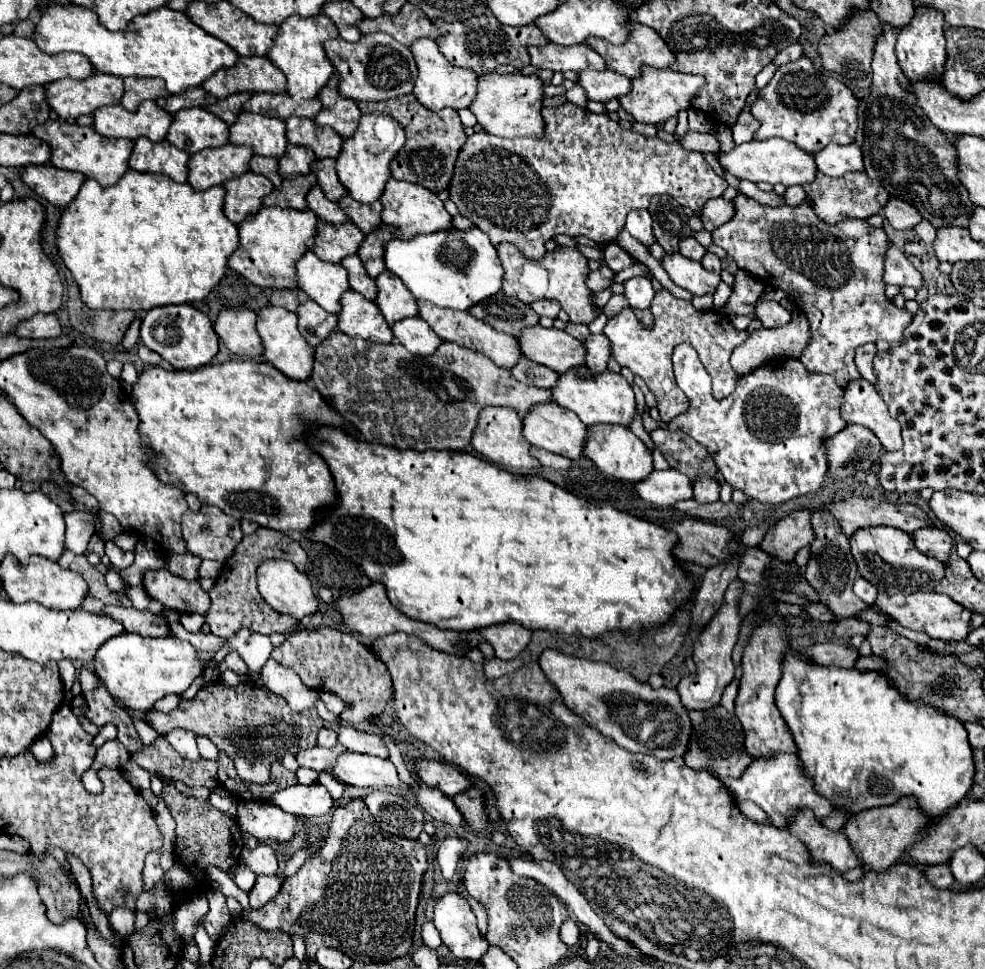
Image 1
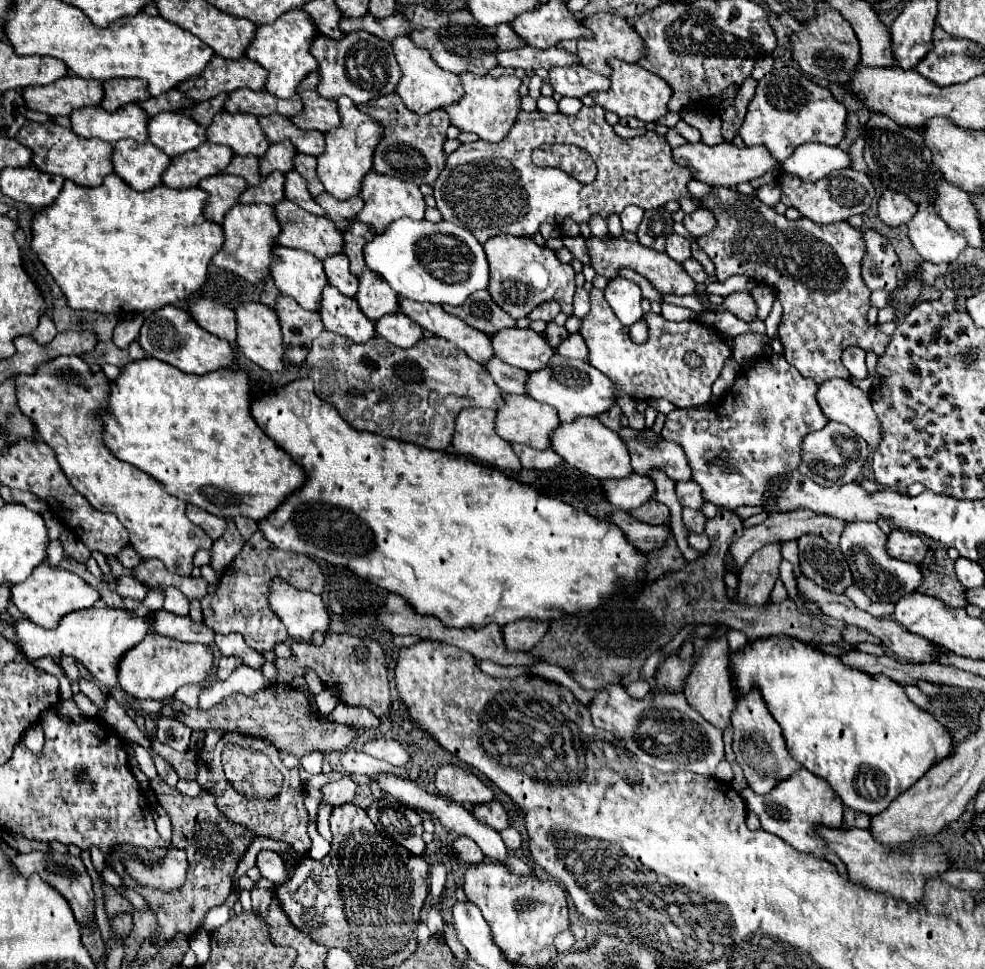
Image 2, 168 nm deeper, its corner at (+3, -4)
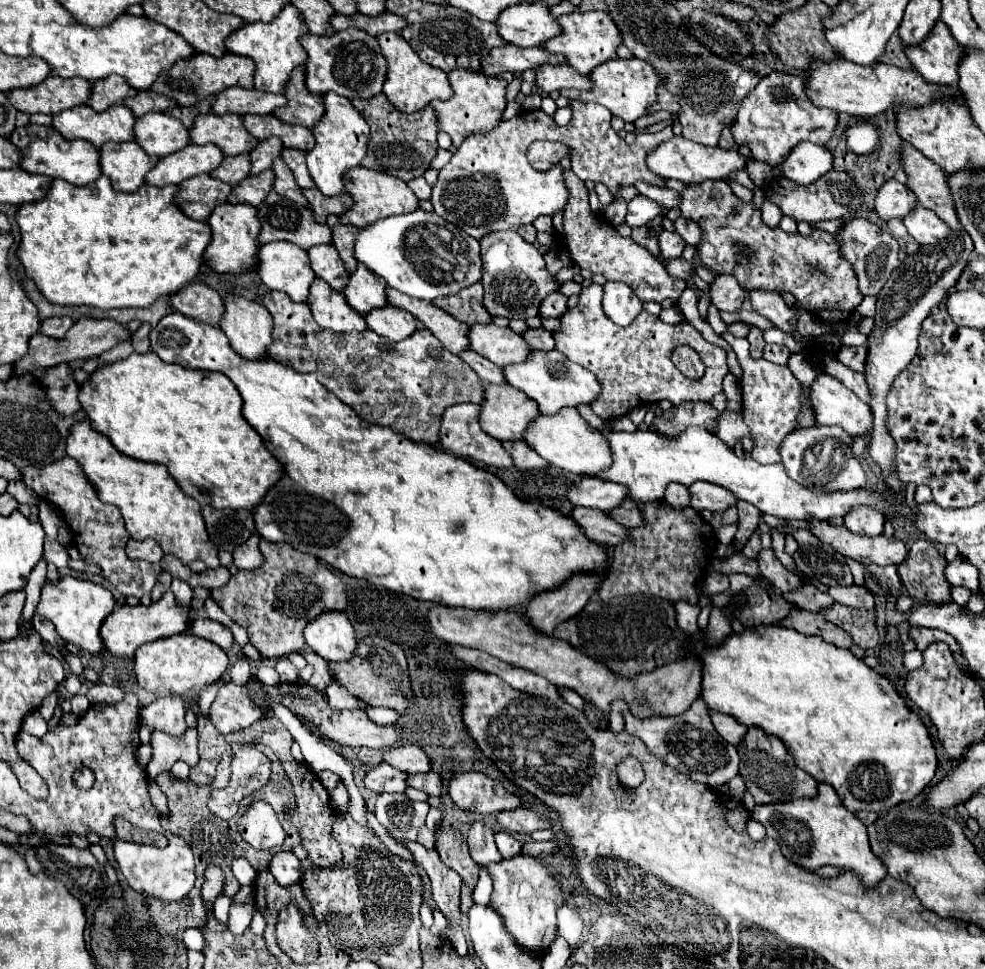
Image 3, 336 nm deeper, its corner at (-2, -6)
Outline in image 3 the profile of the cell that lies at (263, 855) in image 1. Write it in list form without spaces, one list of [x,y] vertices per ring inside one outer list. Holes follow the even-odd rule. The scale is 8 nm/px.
[[[280,850],[274,854],[274,858],[270,862],[270,872],[280,886],[290,886],[300,880],[302,866],[300,866],[300,860],[292,852]]]

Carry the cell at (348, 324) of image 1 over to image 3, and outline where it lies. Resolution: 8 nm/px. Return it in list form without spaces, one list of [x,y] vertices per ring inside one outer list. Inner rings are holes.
[[[316,278],[312,282],[306,302],[312,310],[314,320],[326,330],[350,334],[368,328],[364,318],[356,310],[350,310],[350,306],[344,300],[344,294],[326,286],[322,278]]]

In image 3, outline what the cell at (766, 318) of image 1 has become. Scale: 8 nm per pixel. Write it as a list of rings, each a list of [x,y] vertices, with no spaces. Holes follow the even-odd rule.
[[[728,274],[716,276],[710,284],[710,300],[718,310],[738,312],[742,308],[744,296],[746,296],[746,292],[738,284],[738,280]]]

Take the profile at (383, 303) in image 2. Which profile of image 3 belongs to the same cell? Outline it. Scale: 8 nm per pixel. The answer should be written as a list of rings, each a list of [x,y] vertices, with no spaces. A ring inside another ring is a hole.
[[[358,264],[356,270],[350,274],[348,284],[344,286],[346,302],[360,314],[366,316],[368,310],[386,306],[386,282],[370,272],[366,266]]]

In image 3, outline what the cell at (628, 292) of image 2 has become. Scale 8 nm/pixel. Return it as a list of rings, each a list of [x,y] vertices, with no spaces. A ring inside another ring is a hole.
[[[606,282],[602,298],[604,314],[618,326],[628,326],[642,310],[642,302],[634,298],[634,292],[626,284]]]

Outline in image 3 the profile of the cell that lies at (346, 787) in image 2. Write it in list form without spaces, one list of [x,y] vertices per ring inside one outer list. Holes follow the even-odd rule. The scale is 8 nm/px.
[[[382,762],[380,766],[376,766],[374,770],[368,772],[364,782],[366,782],[368,790],[378,792],[378,794],[380,792],[404,792],[408,788],[406,778],[408,778],[406,772]]]

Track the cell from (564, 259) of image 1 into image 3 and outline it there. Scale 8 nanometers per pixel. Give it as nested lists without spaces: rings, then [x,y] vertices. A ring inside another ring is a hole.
[[[500,230],[480,238],[480,256],[482,256],[482,286],[484,286],[484,306],[492,316],[504,318],[532,318],[538,314],[540,302],[546,294],[560,288],[554,282],[554,276],[546,272],[544,258],[538,252],[536,244],[526,242],[514,230]]]

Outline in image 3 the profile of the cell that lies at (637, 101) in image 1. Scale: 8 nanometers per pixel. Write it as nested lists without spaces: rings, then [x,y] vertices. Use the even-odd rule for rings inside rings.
[[[616,58],[616,60],[608,60],[600,66],[596,66],[590,76],[592,80],[592,88],[586,92],[578,92],[578,90],[560,90],[560,96],[568,98],[568,100],[582,100],[582,102],[596,102],[606,106],[614,116],[622,118],[624,122],[634,122],[636,118],[646,114],[646,106],[650,102],[654,102],[656,96],[656,88],[660,84],[660,78],[656,74],[654,68],[650,68],[646,62],[636,60],[636,58]]]

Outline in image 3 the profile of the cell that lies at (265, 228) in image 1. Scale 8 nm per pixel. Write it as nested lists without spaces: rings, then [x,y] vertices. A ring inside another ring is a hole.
[[[220,204],[214,208],[214,212],[208,218],[208,226],[212,230],[210,244],[206,246],[206,256],[204,262],[214,270],[214,272],[242,272],[248,268],[256,266],[256,252],[258,252],[258,218],[254,214],[254,206],[246,204]]]

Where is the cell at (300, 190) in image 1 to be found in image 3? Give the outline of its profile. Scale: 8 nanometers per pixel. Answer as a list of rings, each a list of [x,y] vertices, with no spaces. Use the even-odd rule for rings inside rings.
[[[264,170],[258,176],[248,176],[232,188],[230,202],[244,202],[258,206],[258,202],[262,202],[262,198],[272,190],[272,184],[274,184],[272,170]]]

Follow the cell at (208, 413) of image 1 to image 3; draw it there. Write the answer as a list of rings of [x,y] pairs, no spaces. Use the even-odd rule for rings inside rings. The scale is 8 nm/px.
[[[132,352],[128,358],[102,364],[96,372],[92,372],[80,388],[78,400],[82,410],[86,410],[94,430],[106,434],[122,454],[168,466],[168,472],[178,486],[200,504],[210,504],[214,508],[252,510],[258,506],[258,500],[262,500],[262,494],[274,486],[282,470],[280,462],[258,438],[258,432],[246,426],[240,412],[242,398],[236,386],[220,372],[202,372],[168,364],[162,362],[154,352]]]

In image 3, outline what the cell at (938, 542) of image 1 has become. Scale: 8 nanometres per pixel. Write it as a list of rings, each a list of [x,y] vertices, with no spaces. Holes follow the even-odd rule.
[[[806,518],[810,532],[824,544],[830,544],[838,554],[852,558],[860,564],[878,564],[878,566],[888,566],[888,564],[902,564],[906,560],[908,550],[904,548],[904,542],[896,538],[886,538],[876,536],[864,536],[864,534],[854,534],[846,526],[834,526],[828,520],[818,520],[818,518]]]

